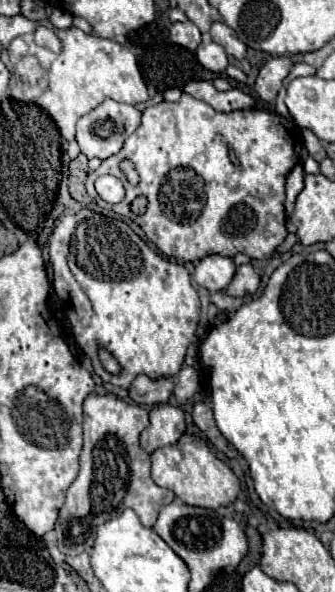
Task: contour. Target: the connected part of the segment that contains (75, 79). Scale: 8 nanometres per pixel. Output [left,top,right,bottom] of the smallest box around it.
[31,21,149,141]

